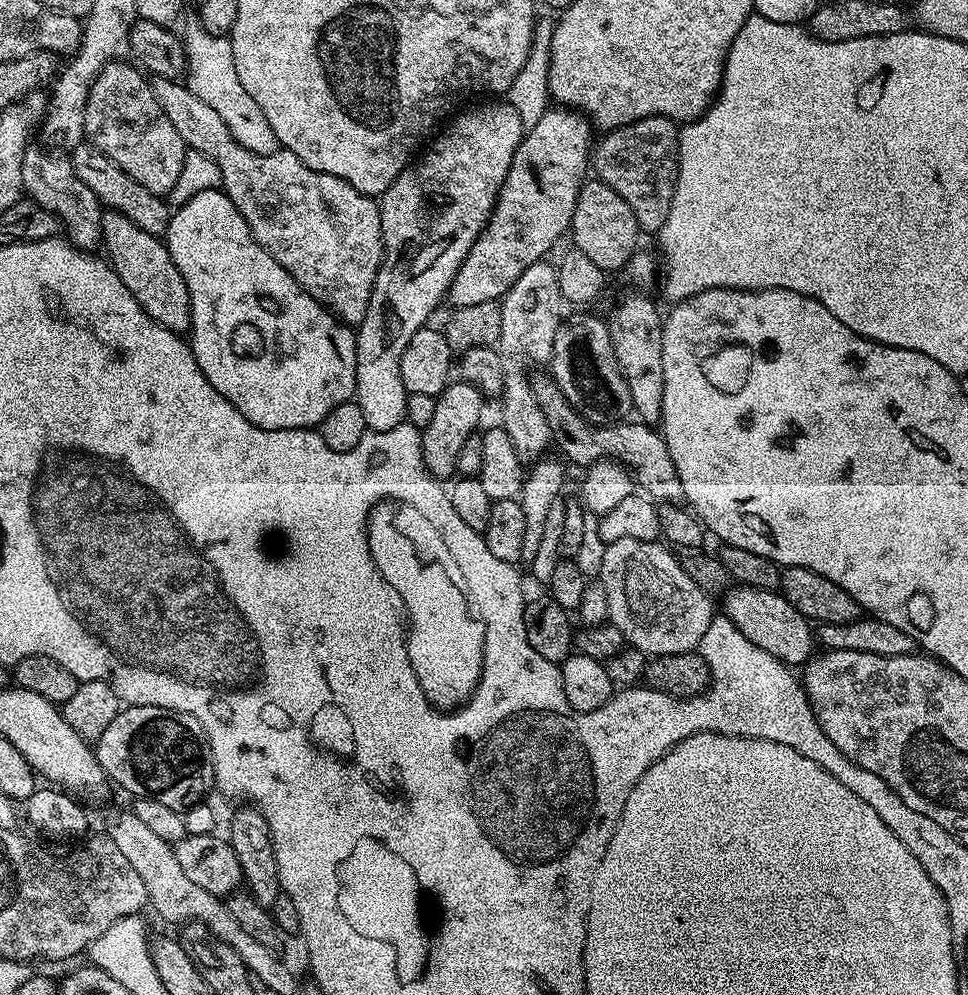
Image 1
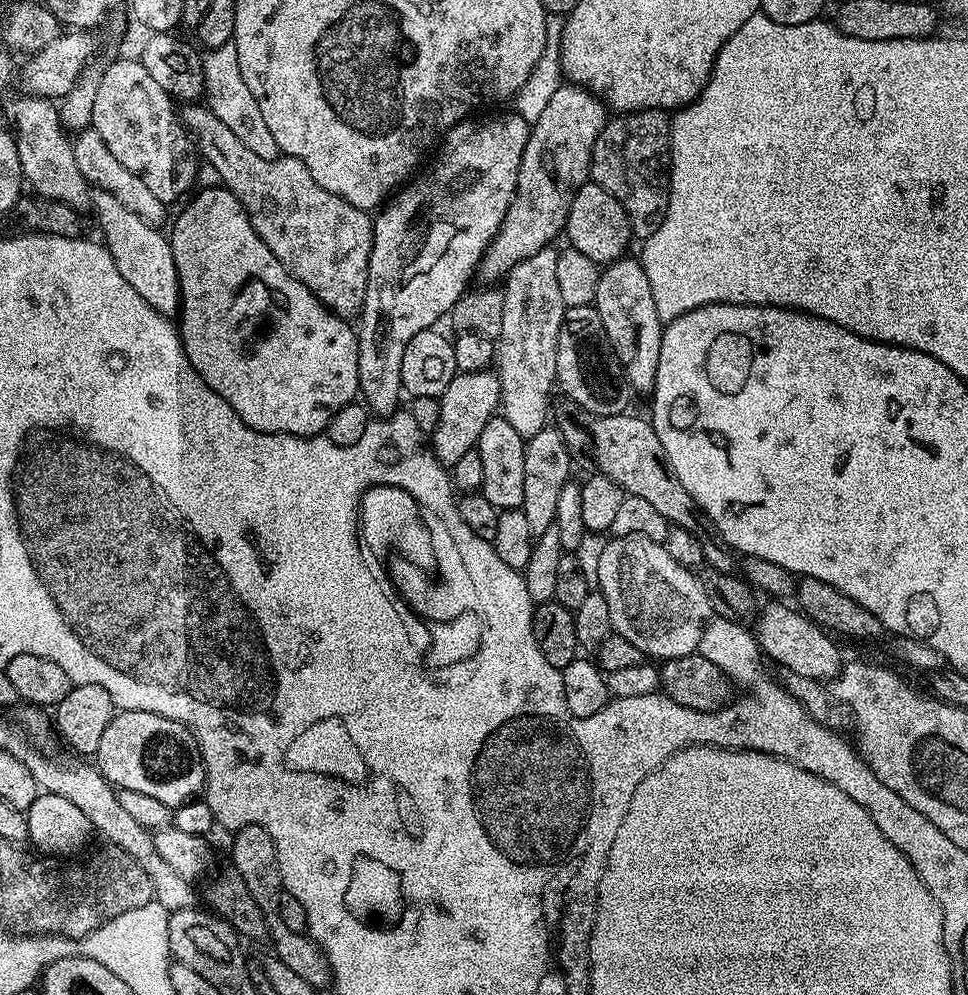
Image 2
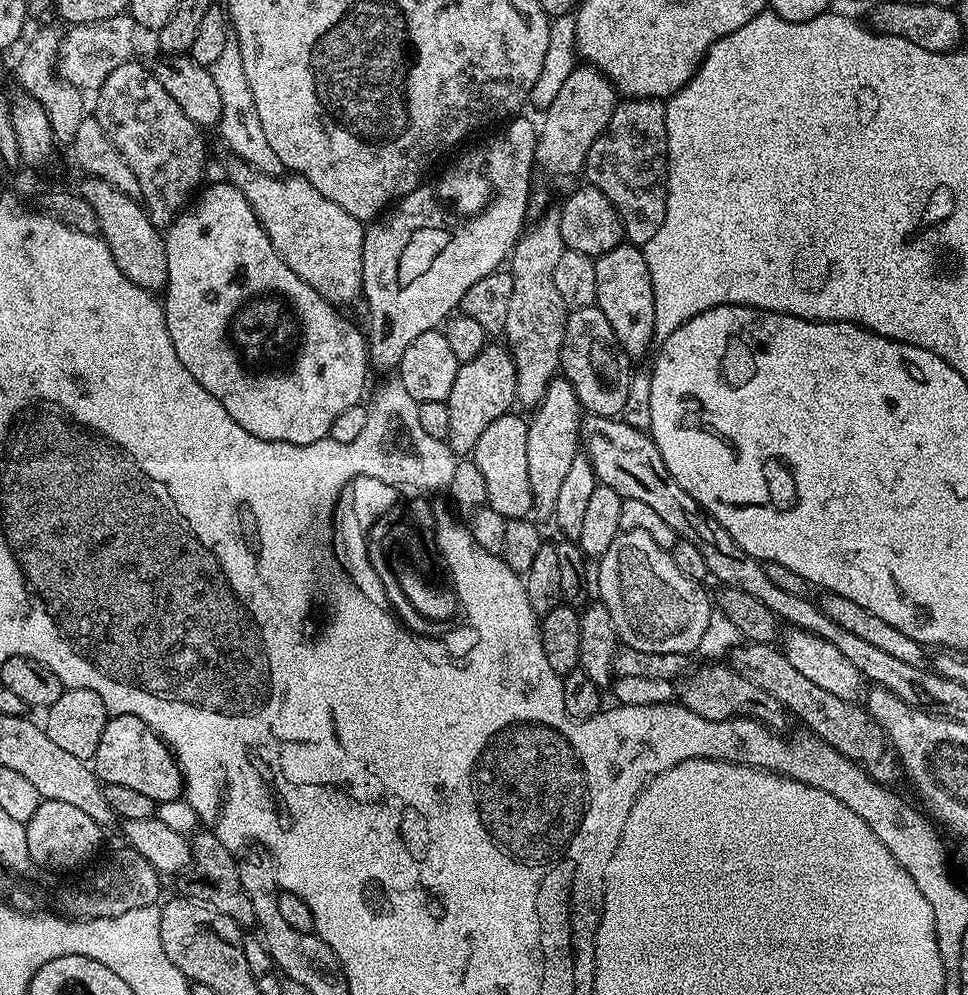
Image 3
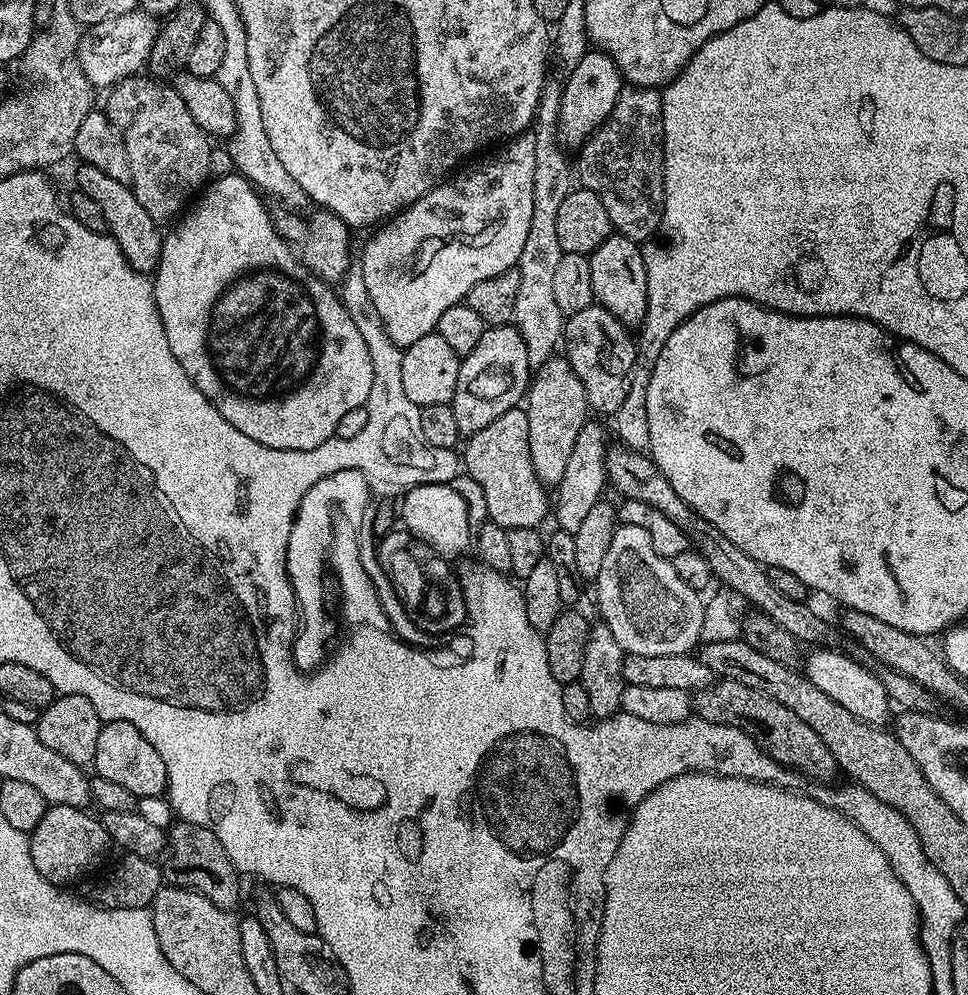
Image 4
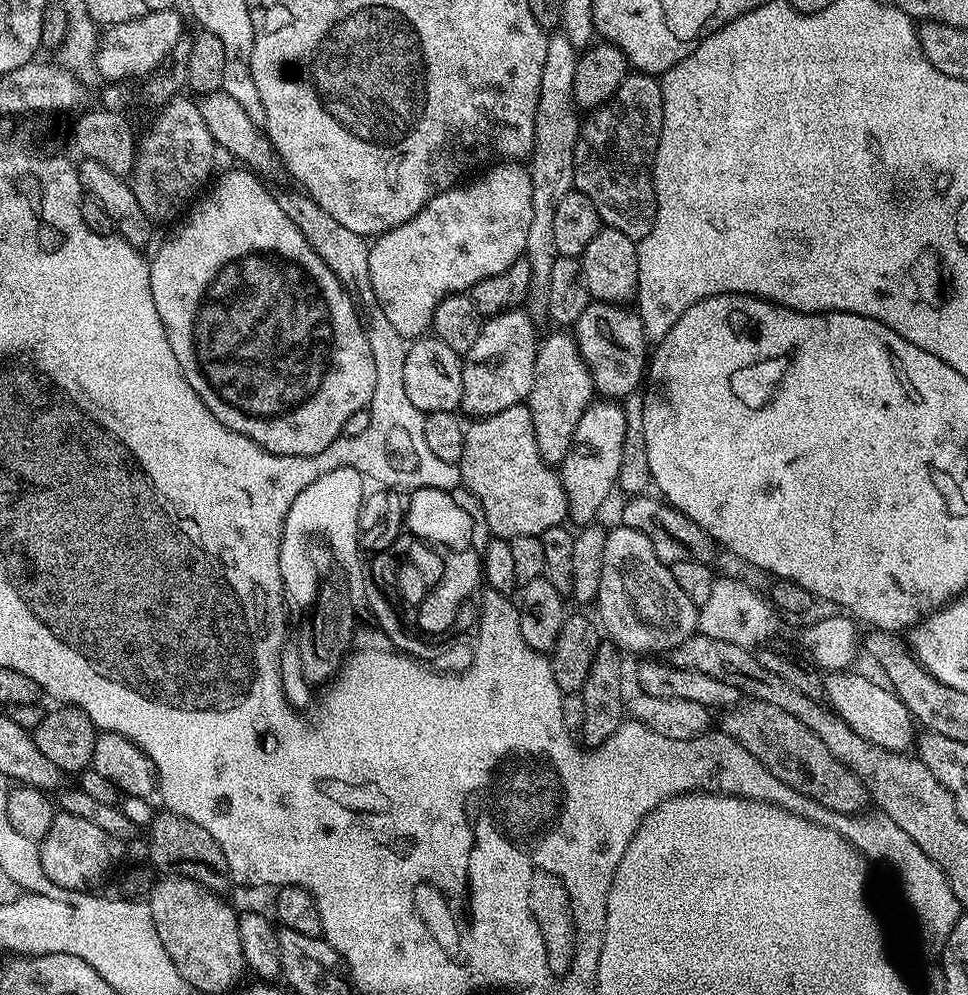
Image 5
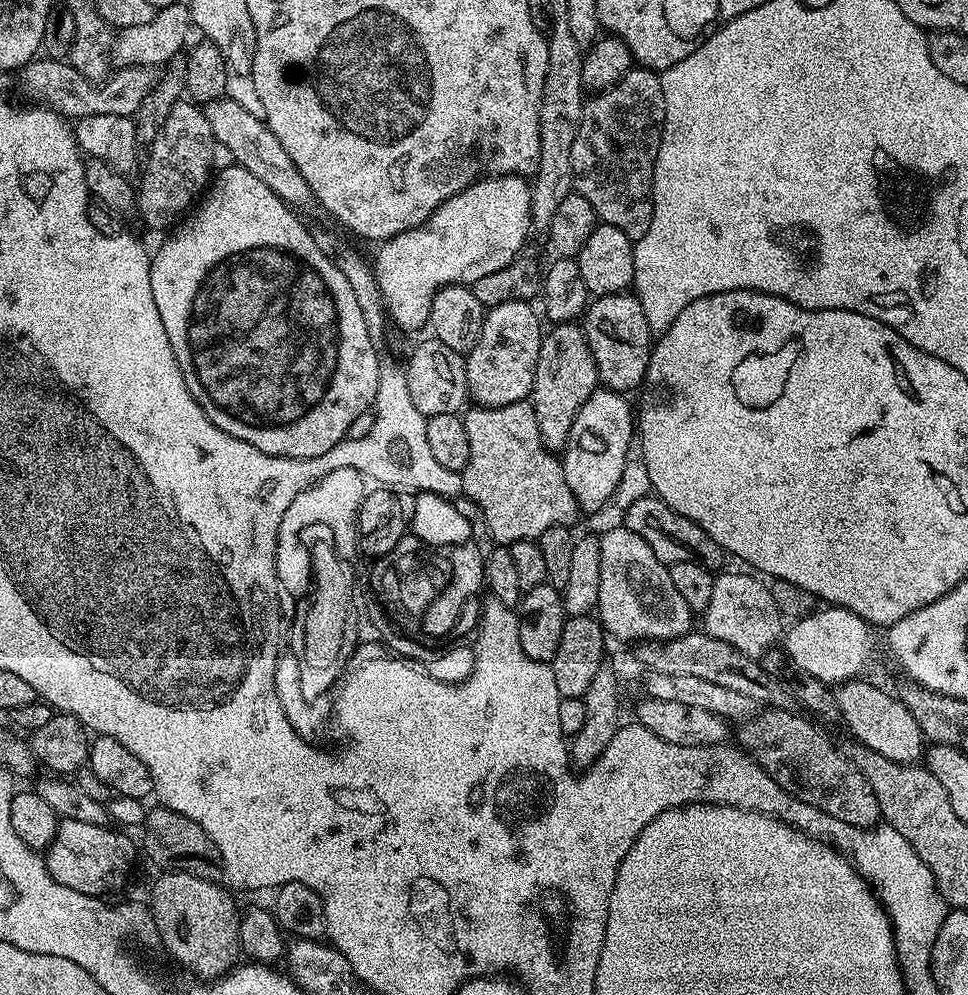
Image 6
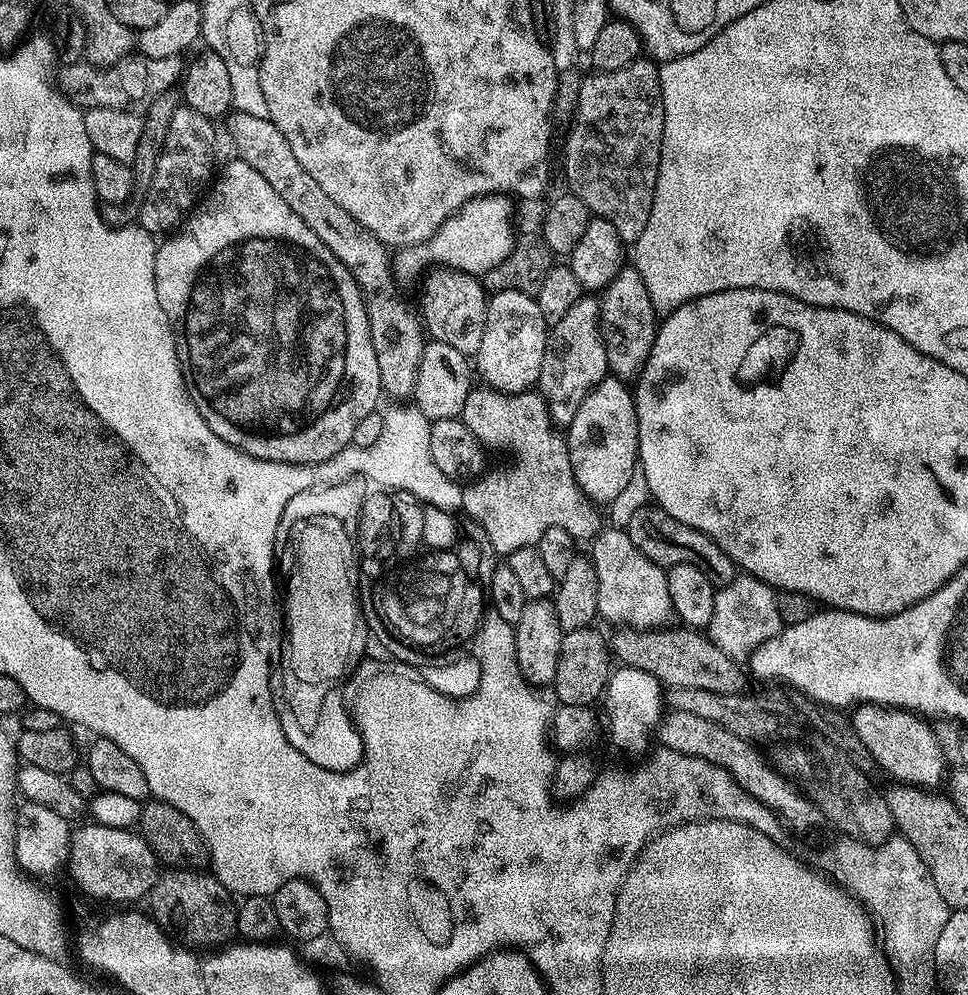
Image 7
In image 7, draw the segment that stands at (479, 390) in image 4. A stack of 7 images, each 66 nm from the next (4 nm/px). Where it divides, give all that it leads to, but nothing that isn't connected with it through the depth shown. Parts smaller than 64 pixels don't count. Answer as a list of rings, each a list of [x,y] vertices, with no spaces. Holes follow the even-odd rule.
[[[518,290],[494,292],[488,296],[486,330],[482,346],[474,357],[474,372],[495,392],[526,392],[535,389],[542,374],[542,354],[546,354],[550,325],[542,318],[535,295]]]

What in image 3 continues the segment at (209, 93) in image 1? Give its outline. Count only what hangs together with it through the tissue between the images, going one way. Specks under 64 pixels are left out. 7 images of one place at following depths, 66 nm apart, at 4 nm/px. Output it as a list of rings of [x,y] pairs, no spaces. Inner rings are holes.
[[[228,39],[226,50],[222,50],[218,62],[212,64],[210,71],[214,83],[218,85],[218,94],[222,97],[222,114],[218,131],[228,136],[231,155],[244,160],[257,172],[283,173],[285,169],[282,162],[278,162],[278,154],[274,154],[262,130],[262,121],[258,118],[258,106],[254,106],[254,94],[250,94],[250,82],[246,82],[246,70],[242,70],[242,50],[235,39]]]

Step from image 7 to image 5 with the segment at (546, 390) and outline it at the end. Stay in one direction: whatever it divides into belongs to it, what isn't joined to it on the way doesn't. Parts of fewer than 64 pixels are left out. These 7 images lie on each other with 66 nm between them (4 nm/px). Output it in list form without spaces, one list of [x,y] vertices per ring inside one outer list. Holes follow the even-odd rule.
[[[564,330],[539,341],[536,349],[534,382],[527,398],[528,409],[534,418],[534,438],[538,440],[538,454],[545,463],[559,466],[572,445],[574,430],[588,405],[593,403],[592,375],[582,358],[575,339]]]

